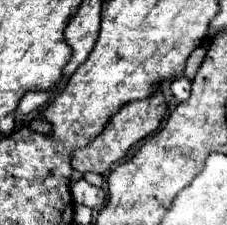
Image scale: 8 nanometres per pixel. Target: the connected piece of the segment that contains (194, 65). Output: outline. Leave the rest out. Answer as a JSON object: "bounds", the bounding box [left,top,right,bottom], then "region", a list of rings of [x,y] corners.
{"bounds":[183,45,207,81],"region":[[[201,45],[201,47],[197,47],[197,49],[189,55],[189,59],[187,59],[187,67],[185,67],[185,73],[183,73],[189,81],[195,79],[195,73],[197,73],[201,61],[205,59],[205,53],[207,53],[207,49]]]}

